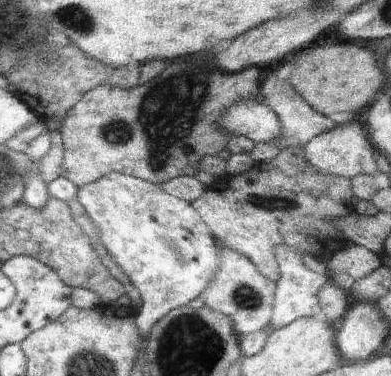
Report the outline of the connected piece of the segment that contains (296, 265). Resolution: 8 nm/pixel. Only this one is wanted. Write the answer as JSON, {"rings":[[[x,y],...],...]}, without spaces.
{"rings":[[[280,247],[280,251],[276,251],[276,259],[280,265],[280,279],[278,279],[278,287],[276,287],[276,303],[274,303],[274,313],[272,313],[272,327],[278,329],[280,325],[288,325],[298,317],[314,317],[314,311],[320,311],[318,305],[318,289],[324,283],[324,275],[318,275],[314,271],[310,271],[306,265],[302,265],[302,257],[296,249],[292,247]]]}

